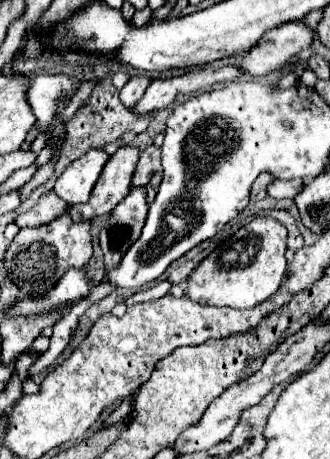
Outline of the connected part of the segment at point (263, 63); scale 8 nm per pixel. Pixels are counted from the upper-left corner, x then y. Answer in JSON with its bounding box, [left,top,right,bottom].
[240,22,314,76]

